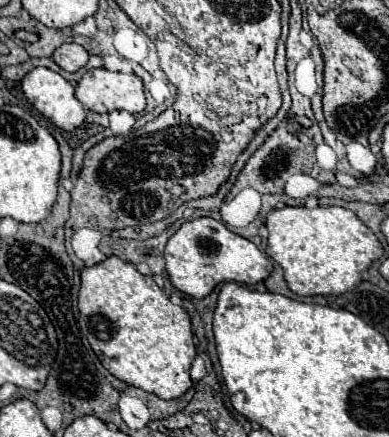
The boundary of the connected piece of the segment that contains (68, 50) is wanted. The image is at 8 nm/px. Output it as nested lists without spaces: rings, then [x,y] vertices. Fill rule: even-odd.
[[[64,43],[64,45],[60,45],[56,51],[54,51],[54,55],[52,55],[52,59],[64,69],[64,71],[70,71],[70,73],[74,73],[74,71],[78,71],[80,67],[84,67],[86,65],[86,61],[88,61],[88,51],[82,47],[82,45],[76,45],[76,43]]]

